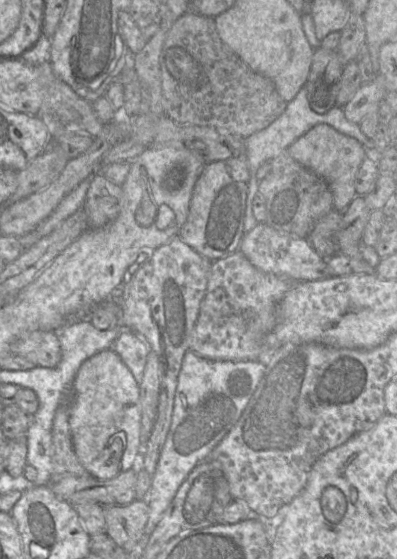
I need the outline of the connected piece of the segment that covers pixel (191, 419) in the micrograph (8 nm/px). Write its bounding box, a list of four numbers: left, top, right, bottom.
[144,350,266,539]

